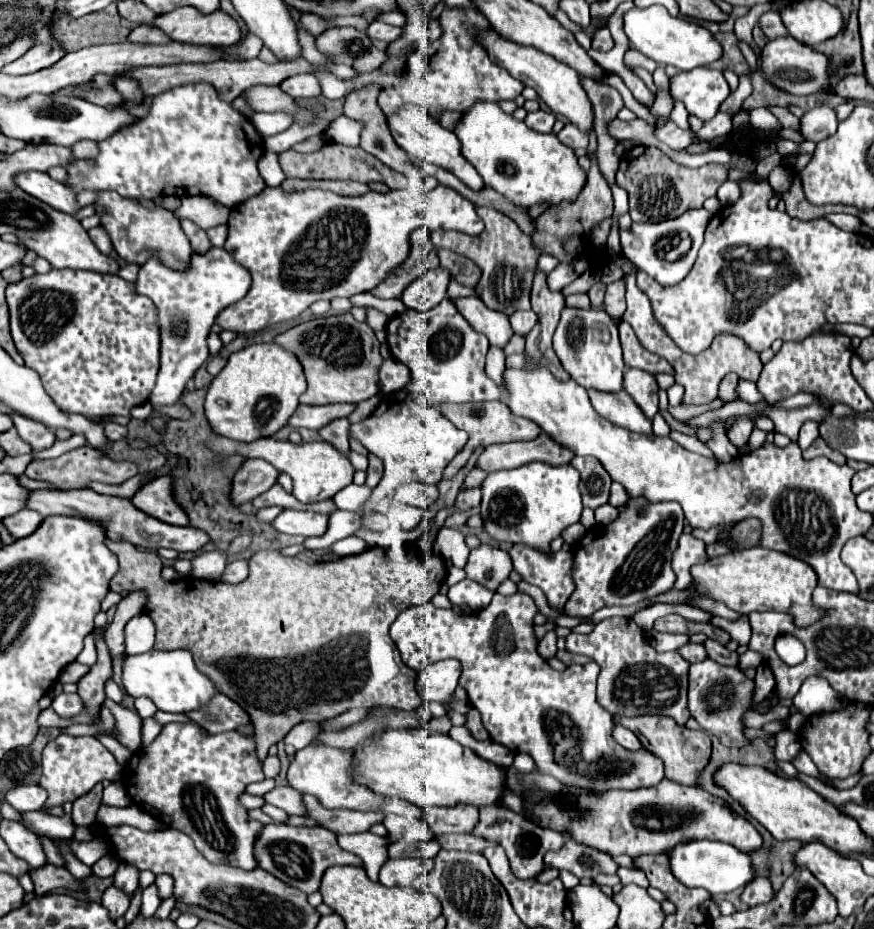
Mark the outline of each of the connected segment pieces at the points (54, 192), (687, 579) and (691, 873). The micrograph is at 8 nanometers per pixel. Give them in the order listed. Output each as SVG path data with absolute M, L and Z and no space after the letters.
M34 170L20 172L20 174L14 176L14 182L24 192L28 192L30 196L46 202L52 208L58 208L60 212L74 214L78 210L74 192L66 184L52 180L46 172L34 172Z
M682 534L678 540L678 548L674 550L674 560L672 560L672 570L676 572L676 590L688 590L694 586L690 568L694 564L702 564L708 562L708 554L706 554L706 544L698 538L694 538L692 534Z
M714 840L680 842L668 852L668 860L670 860L670 870L678 882L682 882L688 888L706 888L712 896L732 892L736 888L746 886L752 880L750 856L746 856L734 846L726 846L724 842L714 842Z

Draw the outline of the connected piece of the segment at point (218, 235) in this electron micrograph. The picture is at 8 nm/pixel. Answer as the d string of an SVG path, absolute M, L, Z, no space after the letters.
M216 226L216 228L210 228L208 230L208 238L212 242L212 246L224 246L226 242L226 226Z

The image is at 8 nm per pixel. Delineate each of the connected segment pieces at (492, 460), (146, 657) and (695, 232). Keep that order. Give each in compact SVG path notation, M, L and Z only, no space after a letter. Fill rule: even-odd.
M546 432L530 442L510 442L486 446L484 454L478 458L478 468L486 472L520 468L530 462L546 462L550 466L570 464L574 452L558 442L554 442Z
M150 650L134 656L128 654L122 664L122 686L126 694L130 694L132 698L140 696L150 698L162 712L198 710L198 706L204 706L216 694L214 684L196 670L192 654L188 650L172 650L172 652Z
M704 208L698 210L688 210L686 214L682 214L680 218L674 220L666 220L666 222L658 222L658 224L632 224L630 230L620 230L620 246L622 246L622 254L638 268L644 270L648 276L652 276L656 282L660 284L678 284L690 270L692 264L696 260L696 254L702 246L704 240L704 230L710 222L712 214ZM686 238L690 238L690 246L686 246ZM660 250L686 250L682 254L672 252L670 258L662 258Z

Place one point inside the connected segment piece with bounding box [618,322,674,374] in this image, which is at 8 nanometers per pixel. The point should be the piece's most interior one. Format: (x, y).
(635, 356)

